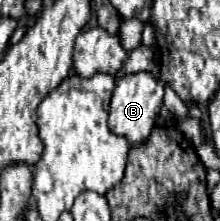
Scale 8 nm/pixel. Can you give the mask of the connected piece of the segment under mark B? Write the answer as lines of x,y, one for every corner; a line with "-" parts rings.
148,72
122,76
116,82
116,88
114,88
114,94
112,94
110,118
108,118
110,132
124,136
130,142
130,146
144,144
148,140
150,132
152,132
154,118
158,116
158,110
162,106
162,96
164,96
164,88
158,84
156,76
152,76

